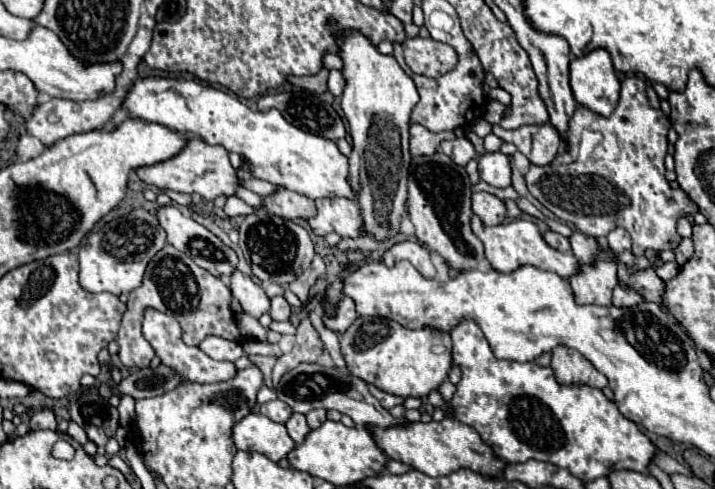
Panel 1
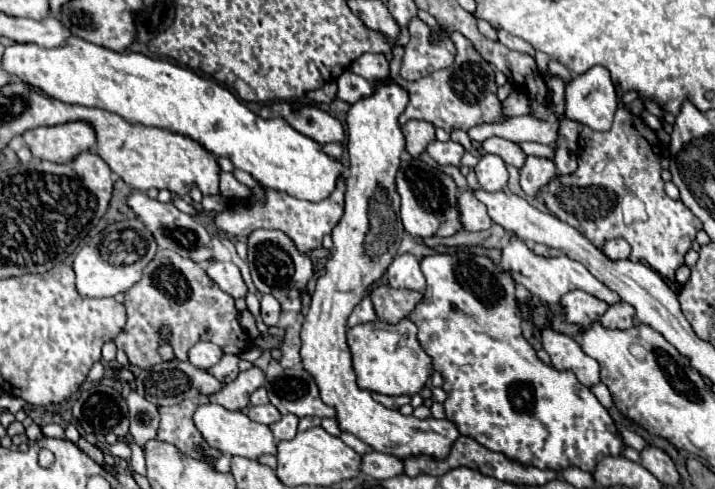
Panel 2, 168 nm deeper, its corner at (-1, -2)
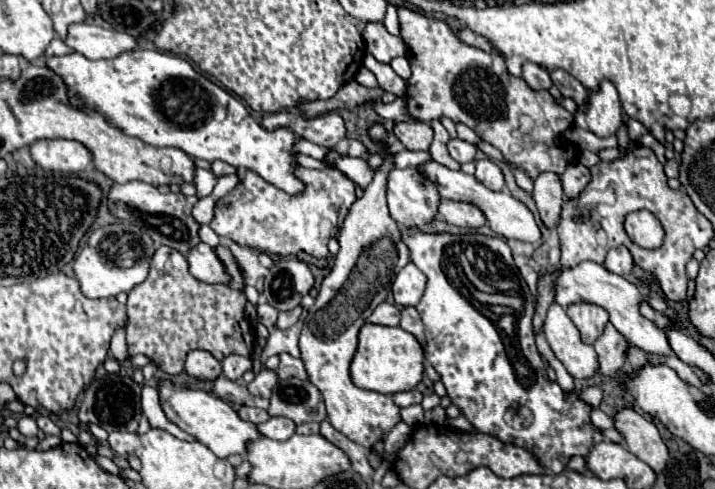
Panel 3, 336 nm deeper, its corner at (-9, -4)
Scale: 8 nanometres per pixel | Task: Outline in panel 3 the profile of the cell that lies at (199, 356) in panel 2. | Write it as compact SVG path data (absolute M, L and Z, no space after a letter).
M193 350L185 358L185 374L195 380L215 380L221 376L221 362L205 350Z

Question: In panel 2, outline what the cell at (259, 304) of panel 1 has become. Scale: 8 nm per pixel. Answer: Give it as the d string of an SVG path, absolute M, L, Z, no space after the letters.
M209 262L207 274L223 292L233 298L245 298L249 292L241 278L241 270L233 262Z

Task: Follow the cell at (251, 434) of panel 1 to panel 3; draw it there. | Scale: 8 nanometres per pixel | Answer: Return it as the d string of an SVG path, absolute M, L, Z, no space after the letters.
M165 378L165 380L157 382L157 392L159 392L159 400L161 400L161 408L163 408L165 416L173 424L177 424L183 432L193 436L197 442L201 442L203 446L213 450L219 458L227 458L231 454L243 456L247 452L247 442L259 438L255 424L241 420L237 416L237 412L225 400L221 400L205 390L185 388L185 386L179 386Z

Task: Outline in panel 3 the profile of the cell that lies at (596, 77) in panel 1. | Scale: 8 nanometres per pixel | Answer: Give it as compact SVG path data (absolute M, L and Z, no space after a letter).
M601 82L599 90L591 94L589 102L579 106L575 114L575 126L593 132L599 138L613 136L621 126L623 108L619 102L619 94L611 82Z

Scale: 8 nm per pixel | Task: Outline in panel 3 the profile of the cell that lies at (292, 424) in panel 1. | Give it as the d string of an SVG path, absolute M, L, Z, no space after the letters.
M277 416L277 418L269 418L267 422L257 426L261 436L267 436L271 440L287 440L295 434L295 424L289 418Z

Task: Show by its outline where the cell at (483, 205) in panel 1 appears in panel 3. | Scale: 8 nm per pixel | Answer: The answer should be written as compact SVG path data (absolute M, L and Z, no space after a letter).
M453 200L439 202L439 218L461 228L479 228L487 224L483 212L477 206L471 206L467 202L453 202Z

